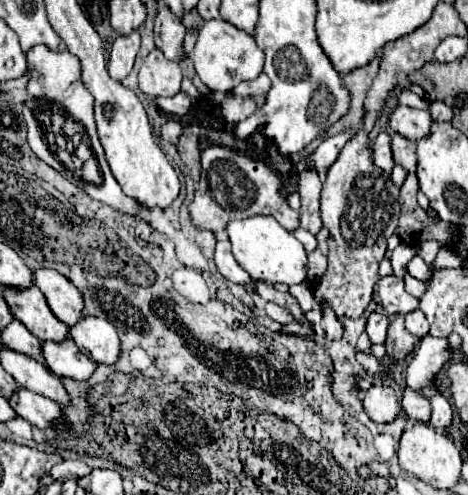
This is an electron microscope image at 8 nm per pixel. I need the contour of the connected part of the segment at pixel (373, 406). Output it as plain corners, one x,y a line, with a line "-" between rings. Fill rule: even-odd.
373,385
363,399
365,413
375,423
389,423
401,413
395,391
389,385

